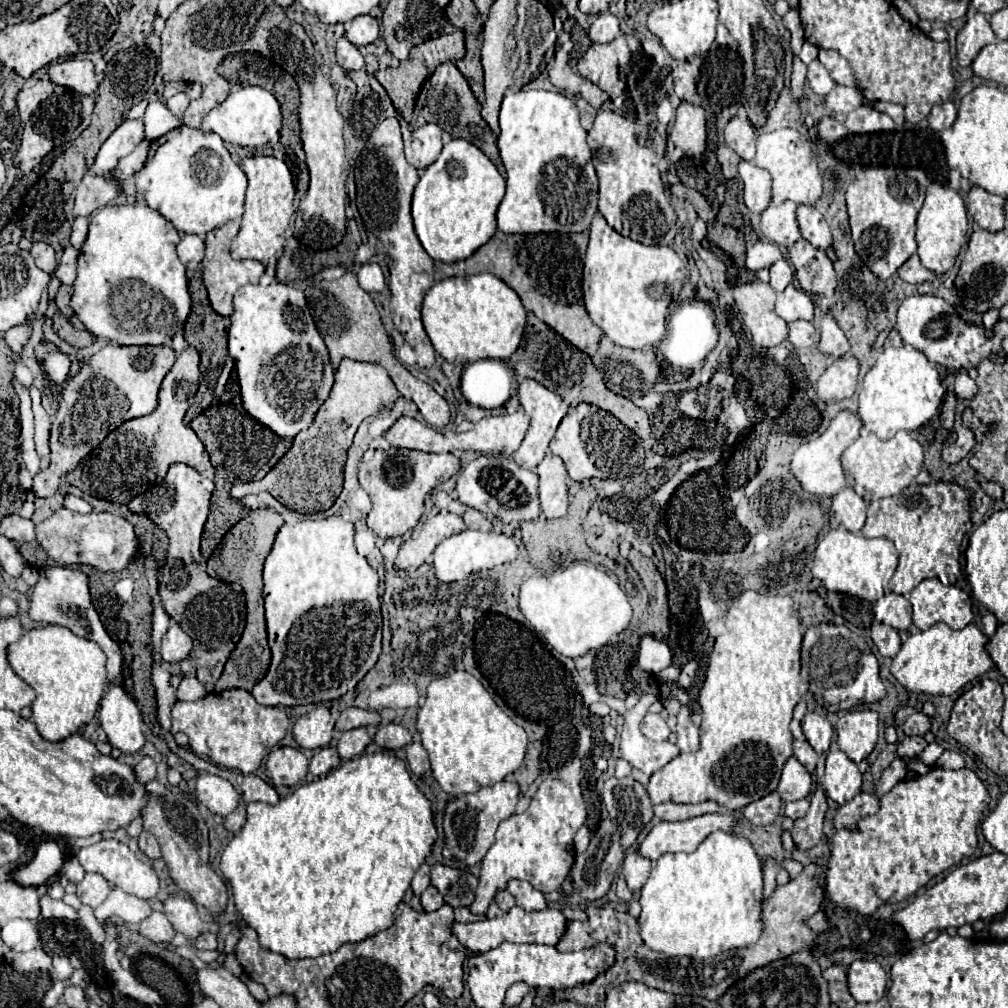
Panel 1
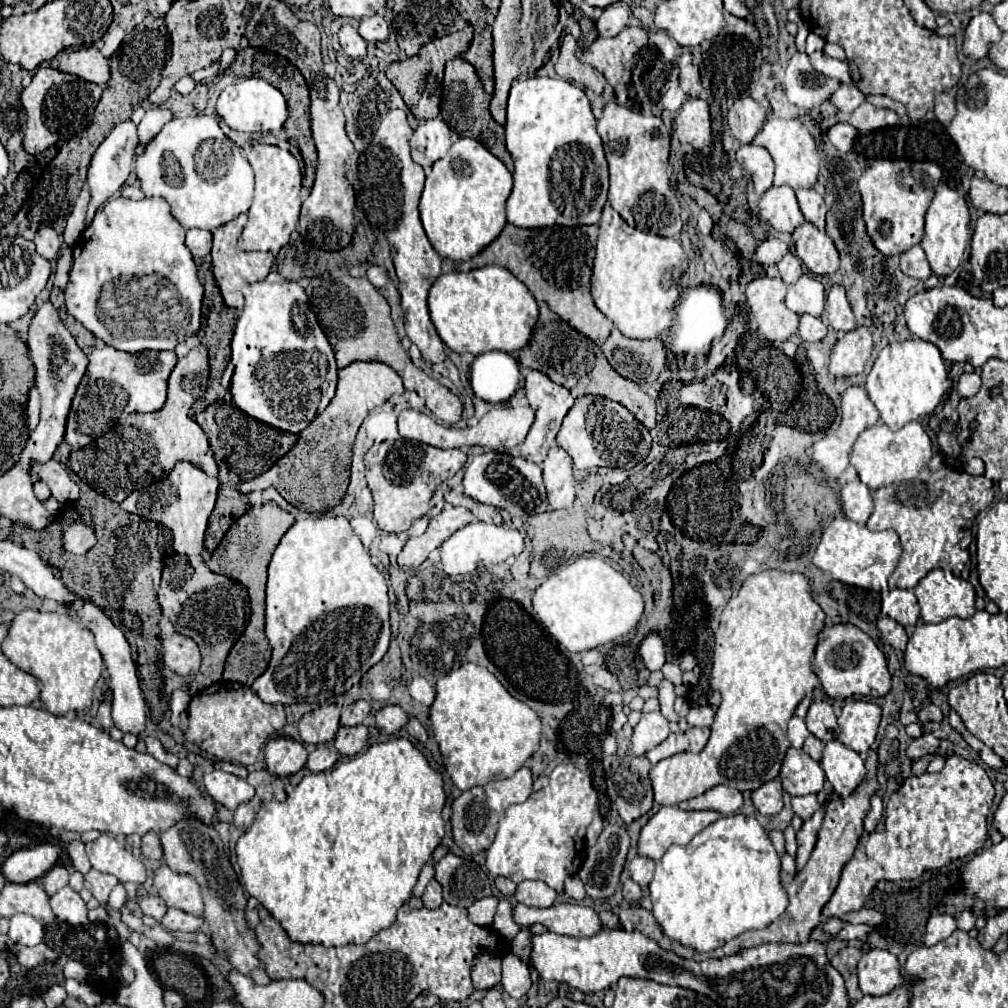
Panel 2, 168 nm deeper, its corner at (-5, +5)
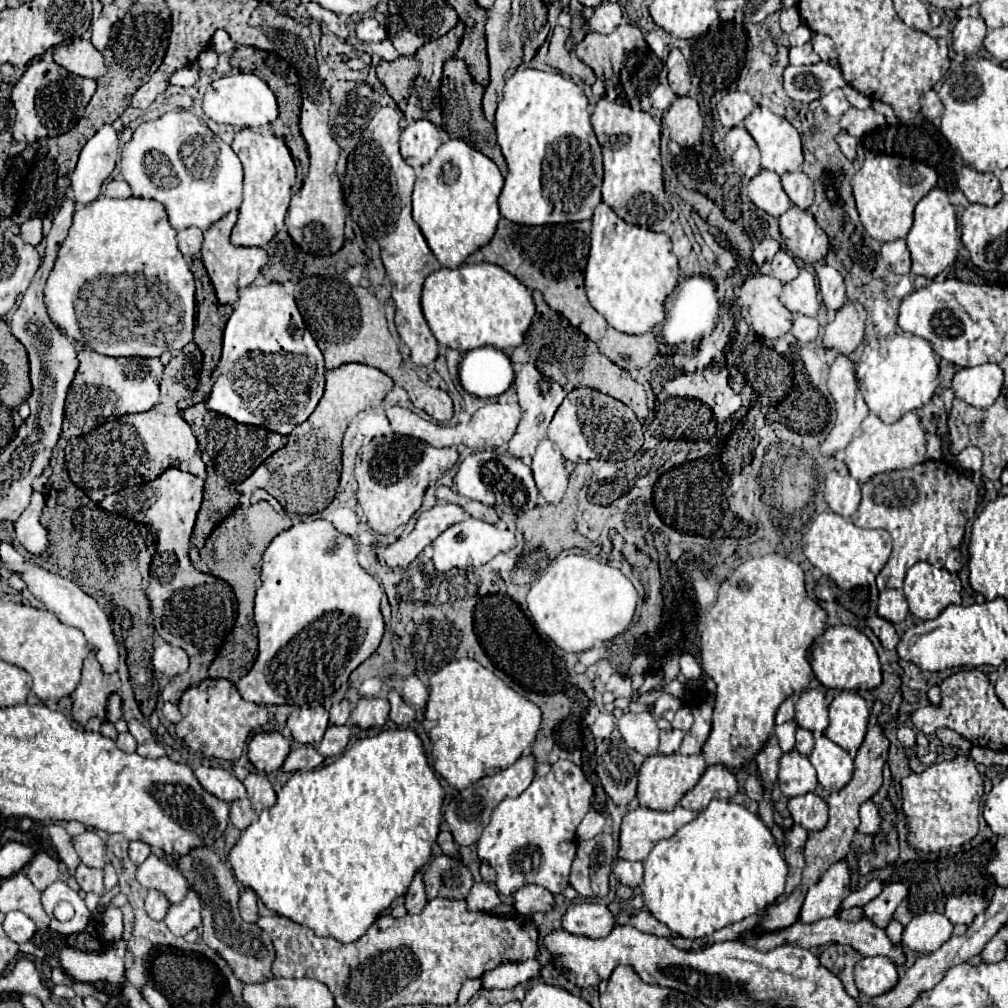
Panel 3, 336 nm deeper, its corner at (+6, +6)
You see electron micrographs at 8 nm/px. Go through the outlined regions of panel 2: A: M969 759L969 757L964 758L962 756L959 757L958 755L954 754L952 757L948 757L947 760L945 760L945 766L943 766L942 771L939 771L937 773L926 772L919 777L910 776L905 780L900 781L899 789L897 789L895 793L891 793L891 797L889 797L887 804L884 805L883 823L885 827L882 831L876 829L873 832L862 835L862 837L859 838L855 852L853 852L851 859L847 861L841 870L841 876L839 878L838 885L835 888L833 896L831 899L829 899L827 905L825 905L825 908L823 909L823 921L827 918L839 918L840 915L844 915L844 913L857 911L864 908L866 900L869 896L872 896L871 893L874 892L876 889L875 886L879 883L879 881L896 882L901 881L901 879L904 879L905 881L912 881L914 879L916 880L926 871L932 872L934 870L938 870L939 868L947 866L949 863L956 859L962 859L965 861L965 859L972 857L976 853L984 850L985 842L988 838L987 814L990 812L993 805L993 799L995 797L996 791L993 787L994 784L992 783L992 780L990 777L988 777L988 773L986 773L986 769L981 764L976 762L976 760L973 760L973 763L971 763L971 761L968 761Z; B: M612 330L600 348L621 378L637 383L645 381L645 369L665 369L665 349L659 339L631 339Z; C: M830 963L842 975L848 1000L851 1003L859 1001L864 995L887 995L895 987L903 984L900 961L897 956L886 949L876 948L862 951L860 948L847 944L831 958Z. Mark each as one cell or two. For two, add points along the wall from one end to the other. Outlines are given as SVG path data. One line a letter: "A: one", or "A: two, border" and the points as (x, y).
A: one
B: one
C: two, border (863, 951), (856, 967), (857, 984), (863, 995)

